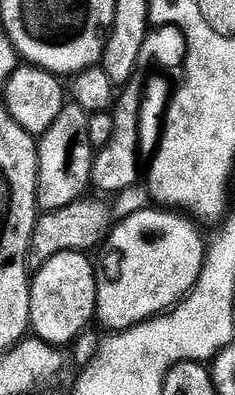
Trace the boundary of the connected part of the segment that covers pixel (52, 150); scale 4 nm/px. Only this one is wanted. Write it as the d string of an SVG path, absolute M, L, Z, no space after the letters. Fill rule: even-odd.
M67 104L48 132L37 142L37 204L42 211L58 210L78 201L90 189L95 151L87 136L89 115Z

